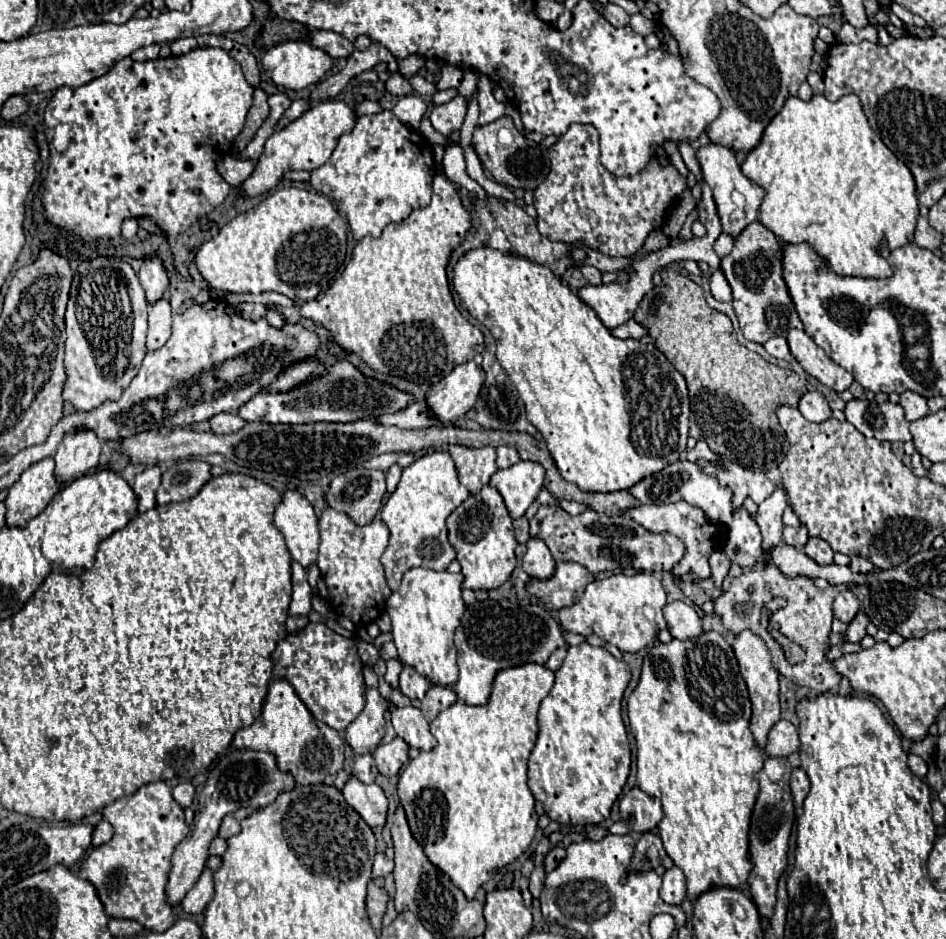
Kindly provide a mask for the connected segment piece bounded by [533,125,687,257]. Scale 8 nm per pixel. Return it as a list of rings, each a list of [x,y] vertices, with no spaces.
[[[571,125],[567,133],[561,135],[561,139],[549,149],[549,155],[551,173],[533,193],[539,233],[549,241],[583,243],[585,247],[609,257],[631,257],[639,253],[647,235],[663,227],[673,201],[679,199],[679,195],[687,189],[685,177],[681,177],[673,165],[661,167],[657,161],[651,161],[647,169],[635,177],[613,177],[599,161],[599,133],[593,129],[593,125]]]

